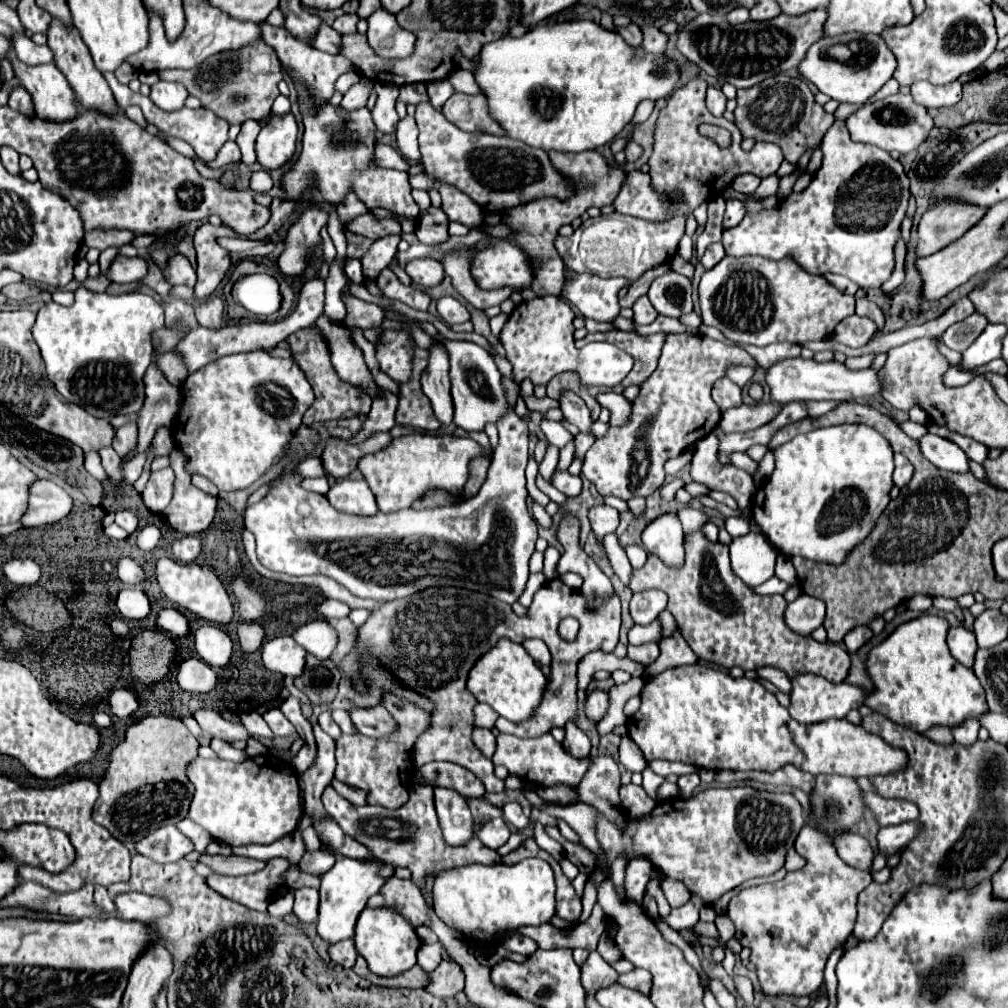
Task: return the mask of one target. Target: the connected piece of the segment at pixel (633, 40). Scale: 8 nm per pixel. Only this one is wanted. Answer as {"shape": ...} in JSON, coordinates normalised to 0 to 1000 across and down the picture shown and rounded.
{"shape":[[[622,24],[622,26],[610,26],[610,30],[620,38],[624,46],[636,46],[636,30],[632,24]]]}

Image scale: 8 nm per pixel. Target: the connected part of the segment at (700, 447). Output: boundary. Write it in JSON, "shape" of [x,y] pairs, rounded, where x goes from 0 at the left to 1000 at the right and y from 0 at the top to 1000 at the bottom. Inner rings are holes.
{"shape":[[[703,431],[691,438],[689,450],[686,456],[688,478],[699,480],[703,486],[713,486],[713,488],[725,490],[731,496],[733,504],[741,504],[745,500],[747,488],[749,488],[747,474],[739,466],[733,466],[729,462],[715,464],[711,460],[709,442],[711,442],[711,437],[707,431]]]}

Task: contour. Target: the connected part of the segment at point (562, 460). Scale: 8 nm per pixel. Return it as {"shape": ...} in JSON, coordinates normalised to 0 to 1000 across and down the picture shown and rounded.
{"shape":[[[566,440],[564,444],[559,444],[555,448],[555,460],[553,460],[553,466],[563,466],[564,460],[568,458],[568,446],[570,446],[570,440]]]}

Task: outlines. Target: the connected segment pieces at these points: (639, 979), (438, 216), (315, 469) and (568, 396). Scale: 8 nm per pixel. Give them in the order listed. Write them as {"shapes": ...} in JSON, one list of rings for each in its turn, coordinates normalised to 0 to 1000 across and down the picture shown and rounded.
{"shapes":[[[[626,962],[626,964],[614,968],[614,976],[644,988],[644,984],[646,984],[646,966],[642,962]]],[[[428,204],[422,210],[418,210],[416,214],[418,216],[414,216],[414,228],[412,228],[416,240],[430,244],[430,242],[438,242],[438,240],[445,238],[445,230],[443,230],[445,216],[438,206]]],[[[307,452],[301,458],[295,460],[295,464],[291,466],[293,470],[297,470],[299,474],[311,474],[311,472],[322,472],[322,466],[318,464],[318,454]]],[[[561,389],[555,399],[557,399],[557,409],[559,409],[561,417],[563,417],[564,421],[572,423],[574,429],[586,431],[586,421],[588,421],[588,417],[586,417],[586,411],[584,411],[580,399],[578,399],[572,391],[568,391],[568,389]]]]}

